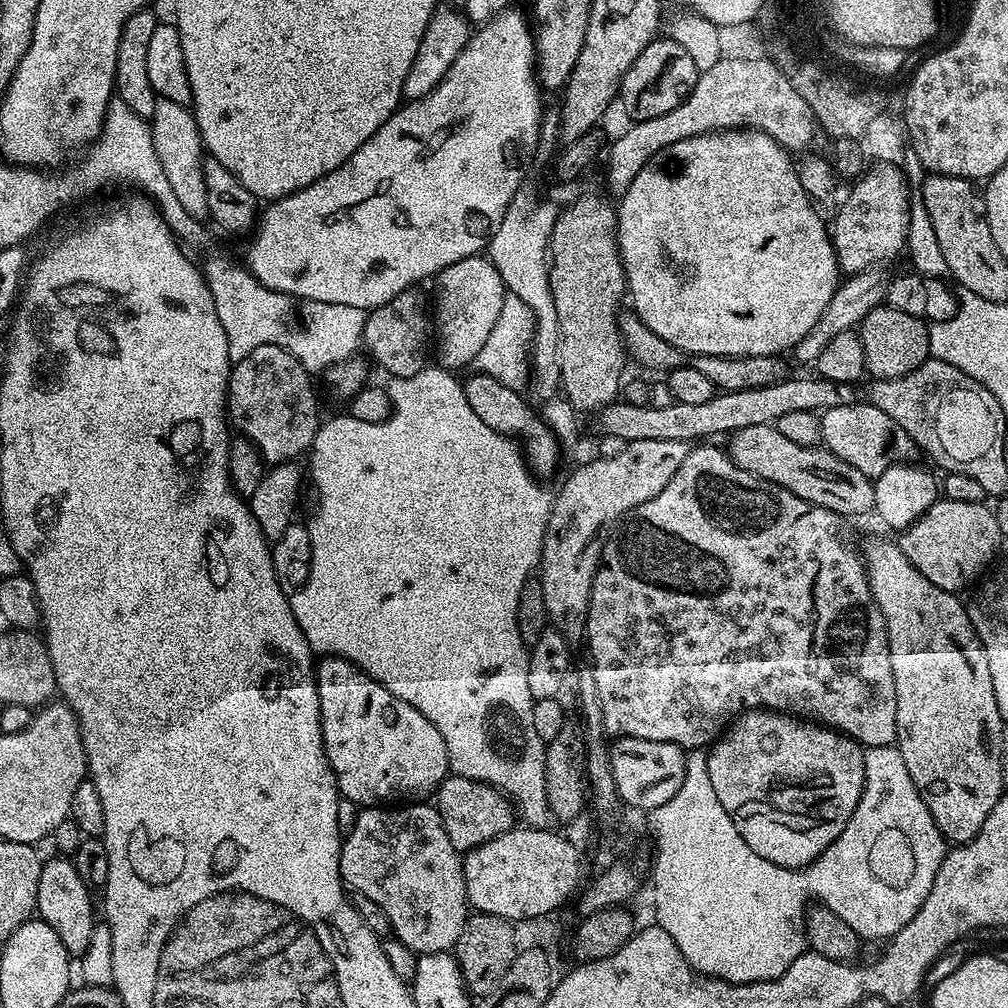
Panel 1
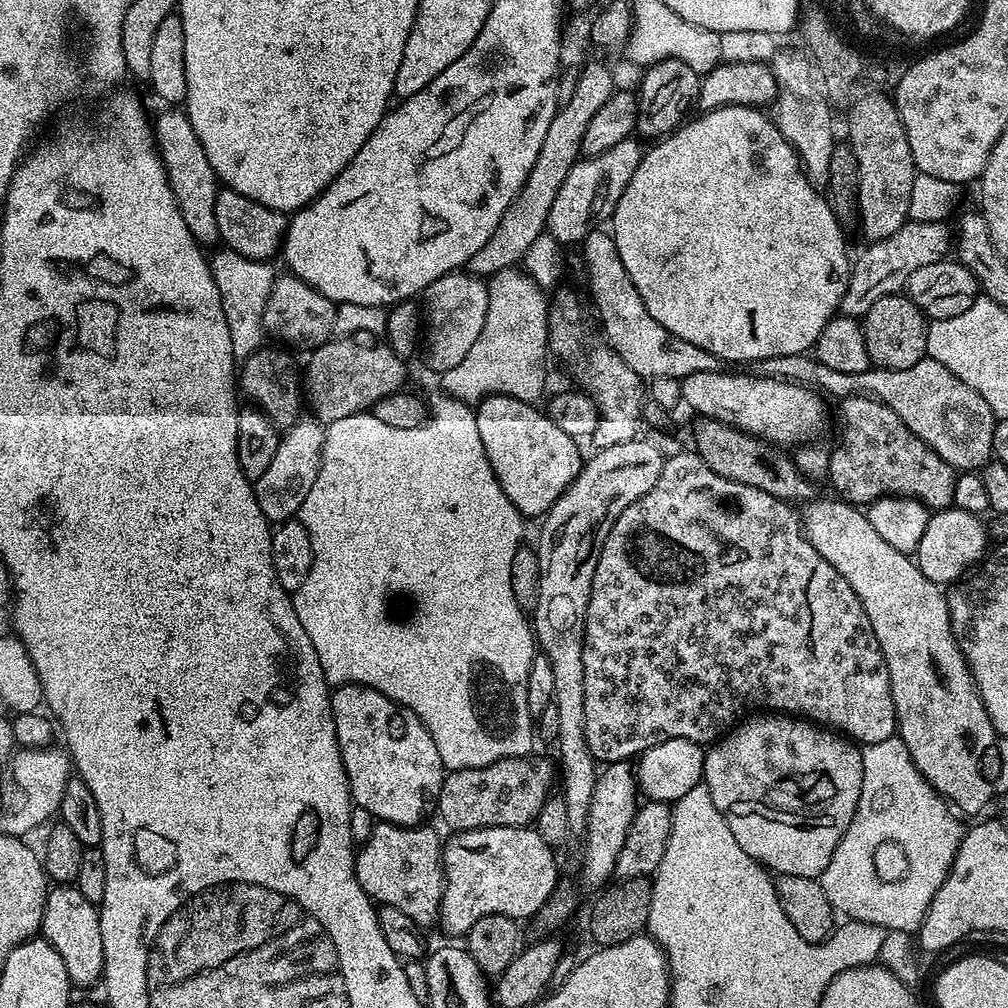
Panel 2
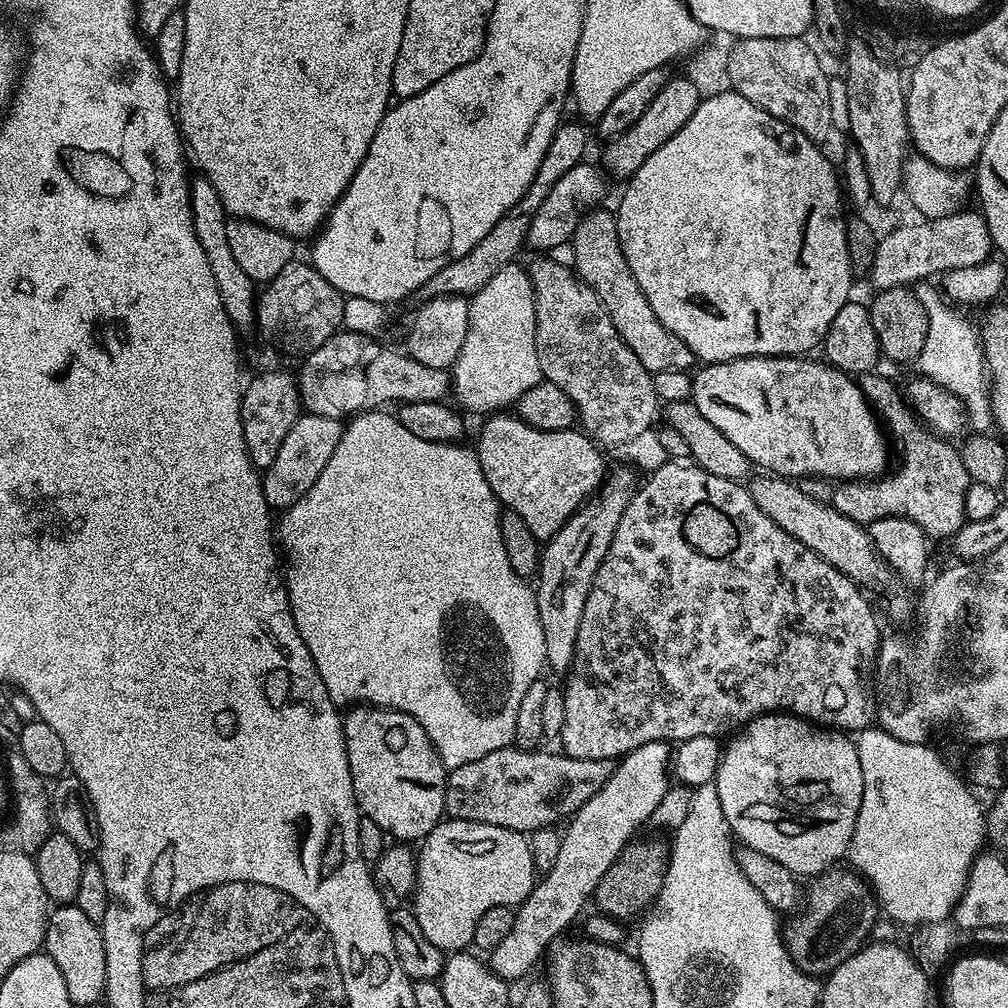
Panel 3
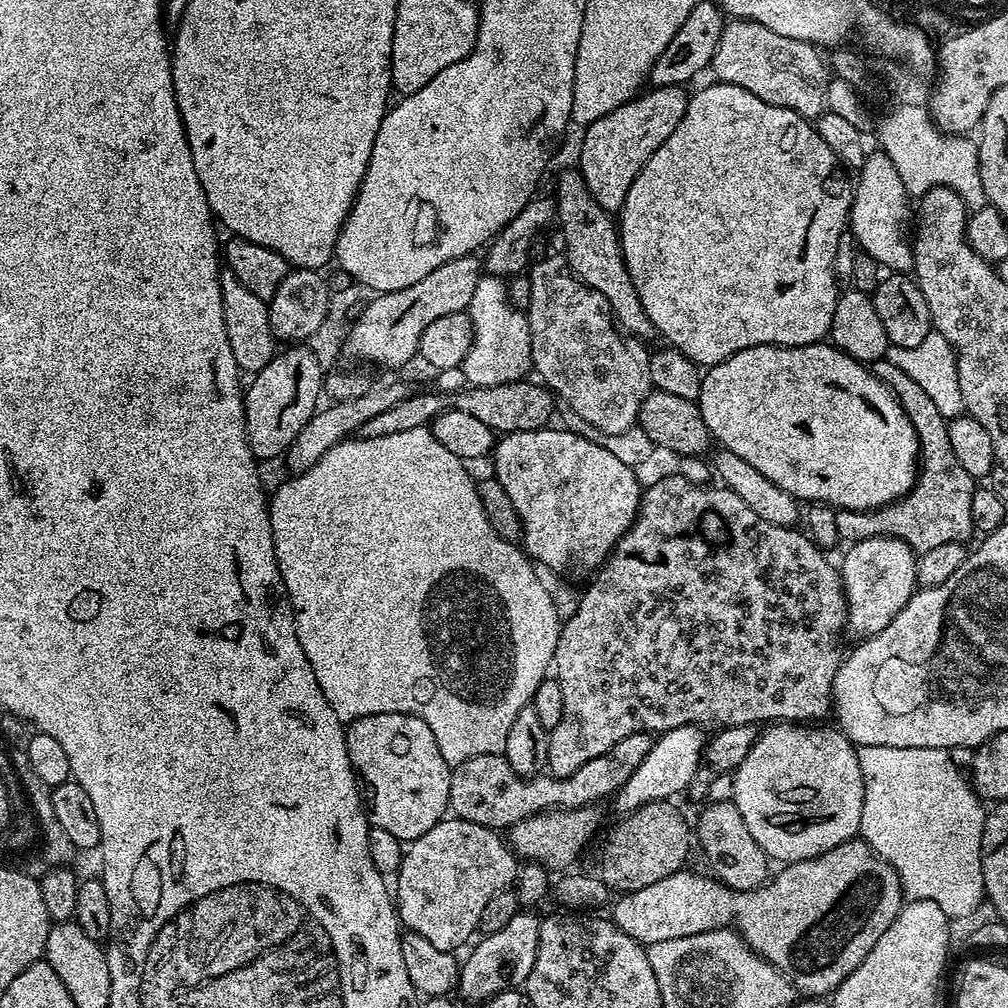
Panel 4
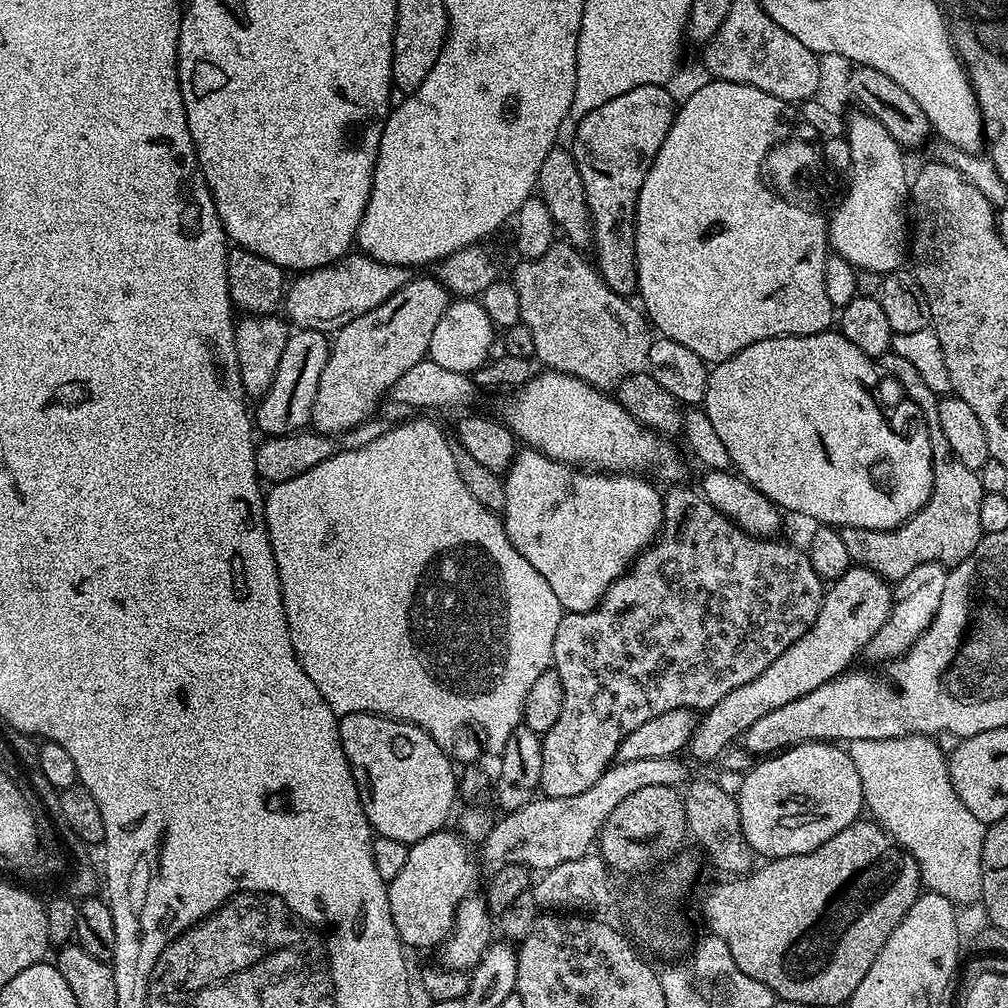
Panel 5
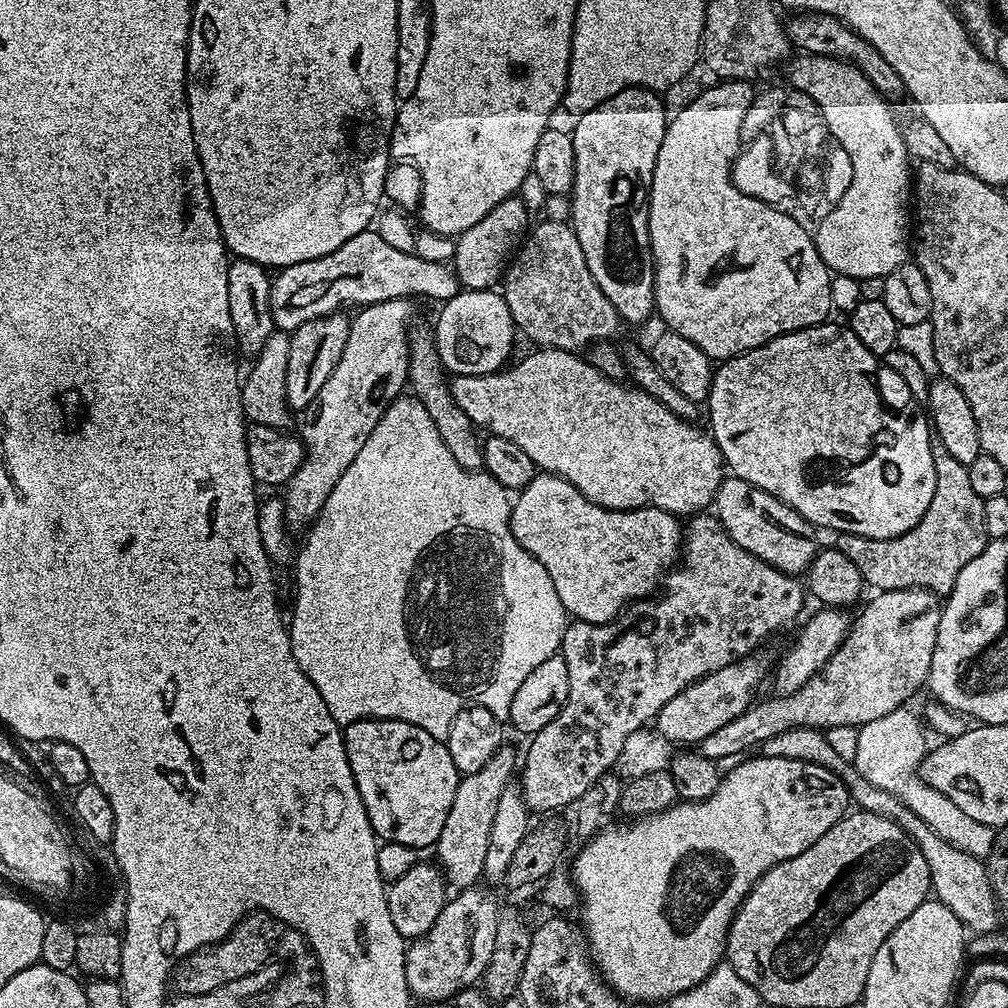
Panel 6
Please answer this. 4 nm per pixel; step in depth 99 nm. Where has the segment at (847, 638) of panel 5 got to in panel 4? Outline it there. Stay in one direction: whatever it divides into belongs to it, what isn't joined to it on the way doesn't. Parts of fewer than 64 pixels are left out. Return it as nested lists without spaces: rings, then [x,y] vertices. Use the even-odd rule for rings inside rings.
[[[879,536],[878,538],[868,538],[866,540],[855,541],[852,548],[844,556],[844,561],[839,561],[840,581],[844,583],[844,597],[848,603],[848,623],[847,631],[853,632],[856,638],[867,638],[886,630],[890,622],[910,602],[912,593],[917,591],[918,581],[916,578],[917,553],[912,547],[893,536]],[[683,724],[672,728],[669,732],[661,732],[655,737],[650,754],[642,758],[642,766],[630,774],[619,791],[615,793],[614,801],[621,808],[621,813],[627,814],[655,800],[672,800],[676,795],[687,793],[695,772],[702,765],[702,757],[706,752],[705,729],[699,724]]]

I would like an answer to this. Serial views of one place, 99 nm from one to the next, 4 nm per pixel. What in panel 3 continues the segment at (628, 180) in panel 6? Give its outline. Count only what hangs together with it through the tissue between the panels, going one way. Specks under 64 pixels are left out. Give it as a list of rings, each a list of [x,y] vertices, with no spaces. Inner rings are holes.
[[[673,75],[666,82],[666,86],[662,86],[662,90],[658,90],[658,94],[654,94],[654,102],[650,102],[650,106],[646,106],[646,114],[642,114],[642,118],[638,118],[638,122],[634,122],[634,126],[630,126],[630,130],[611,137],[605,143],[608,145],[604,148],[603,171],[609,177],[617,176],[620,182],[627,181],[628,177],[633,176],[638,170],[638,166],[642,166],[642,162],[646,162],[646,158],[650,154],[654,154],[654,150],[658,150],[658,146],[662,146],[662,142],[666,142],[666,138],[674,138],[676,131],[682,126],[686,126],[690,114],[694,114],[701,99],[697,87],[688,80],[687,75]]]

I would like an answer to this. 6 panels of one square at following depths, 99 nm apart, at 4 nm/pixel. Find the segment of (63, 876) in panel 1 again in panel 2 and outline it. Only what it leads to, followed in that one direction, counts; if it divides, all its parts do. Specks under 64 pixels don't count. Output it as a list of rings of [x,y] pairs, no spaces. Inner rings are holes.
[[[71,884],[49,887],[46,906],[42,914],[40,932],[54,950],[58,950],[66,965],[69,985],[76,984],[80,990],[101,983],[104,974],[104,951],[102,950],[102,926],[97,905],[86,902],[80,891]]]

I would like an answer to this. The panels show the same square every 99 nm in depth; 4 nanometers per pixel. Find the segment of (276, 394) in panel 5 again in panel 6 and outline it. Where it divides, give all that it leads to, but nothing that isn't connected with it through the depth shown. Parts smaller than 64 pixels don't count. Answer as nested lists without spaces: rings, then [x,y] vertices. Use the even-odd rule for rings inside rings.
[[[338,311],[333,312],[330,316],[306,322],[291,333],[290,362],[286,366],[286,398],[289,408],[293,410],[311,409],[318,390],[322,390],[322,382],[326,382],[326,378],[330,378],[334,366],[338,366],[338,358],[342,358],[349,323],[349,317],[343,311]]]

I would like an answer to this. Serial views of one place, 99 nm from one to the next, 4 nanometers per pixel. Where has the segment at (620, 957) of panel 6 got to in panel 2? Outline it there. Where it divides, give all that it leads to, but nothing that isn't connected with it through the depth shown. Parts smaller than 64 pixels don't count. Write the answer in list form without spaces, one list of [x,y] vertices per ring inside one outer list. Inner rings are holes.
[[[752,714],[705,751],[702,783],[710,790],[710,798],[726,818],[738,846],[750,858],[781,876],[818,878],[830,866],[834,850],[854,818],[862,790],[862,751],[849,737],[807,718]]]

